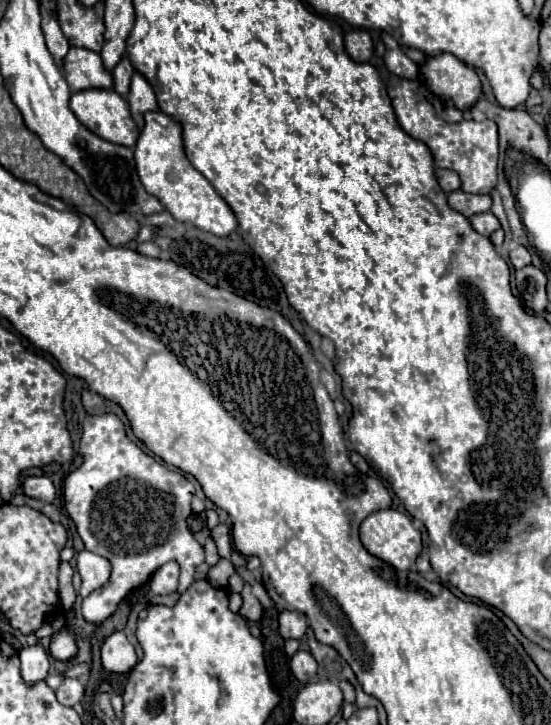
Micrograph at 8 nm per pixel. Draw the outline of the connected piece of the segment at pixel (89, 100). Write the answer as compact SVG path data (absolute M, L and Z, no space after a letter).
M84 90L84 92L72 94L70 108L76 114L76 118L96 136L100 136L100 138L104 138L112 144L122 144L122 146L128 146L128 148L136 144L140 130L138 130L132 114L130 114L128 102L118 92L112 92L112 90Z

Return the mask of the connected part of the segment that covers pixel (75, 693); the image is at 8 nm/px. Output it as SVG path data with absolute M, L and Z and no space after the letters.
M64 678L60 688L56 690L56 698L62 706L76 706L84 696L84 686L76 678Z

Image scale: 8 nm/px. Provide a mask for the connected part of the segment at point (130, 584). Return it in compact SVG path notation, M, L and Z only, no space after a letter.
M116 414L86 416L80 438L80 454L84 462L64 478L64 504L70 518L76 524L80 538L86 544L86 550L104 556L112 564L110 580L102 588L94 590L84 598L84 618L92 624L100 624L102 620L106 620L130 590L142 586L168 560L176 560L180 564L178 592L184 592L194 582L196 566L204 562L204 548L198 544L198 540L192 536L188 528L188 516L192 514L190 502L194 498L194 484L182 474L172 472L154 458L146 456L132 440L128 440L124 424Z

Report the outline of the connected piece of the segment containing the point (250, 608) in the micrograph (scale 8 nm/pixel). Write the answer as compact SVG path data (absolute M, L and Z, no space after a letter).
M244 584L244 590L242 590L242 608L240 608L240 614L244 616L244 618L248 618L250 622L256 622L256 620L260 620L262 618L262 614L264 614L264 610L262 610L262 606L260 606L260 602L258 602L258 598L252 594L252 590L250 590L250 586L248 584Z

